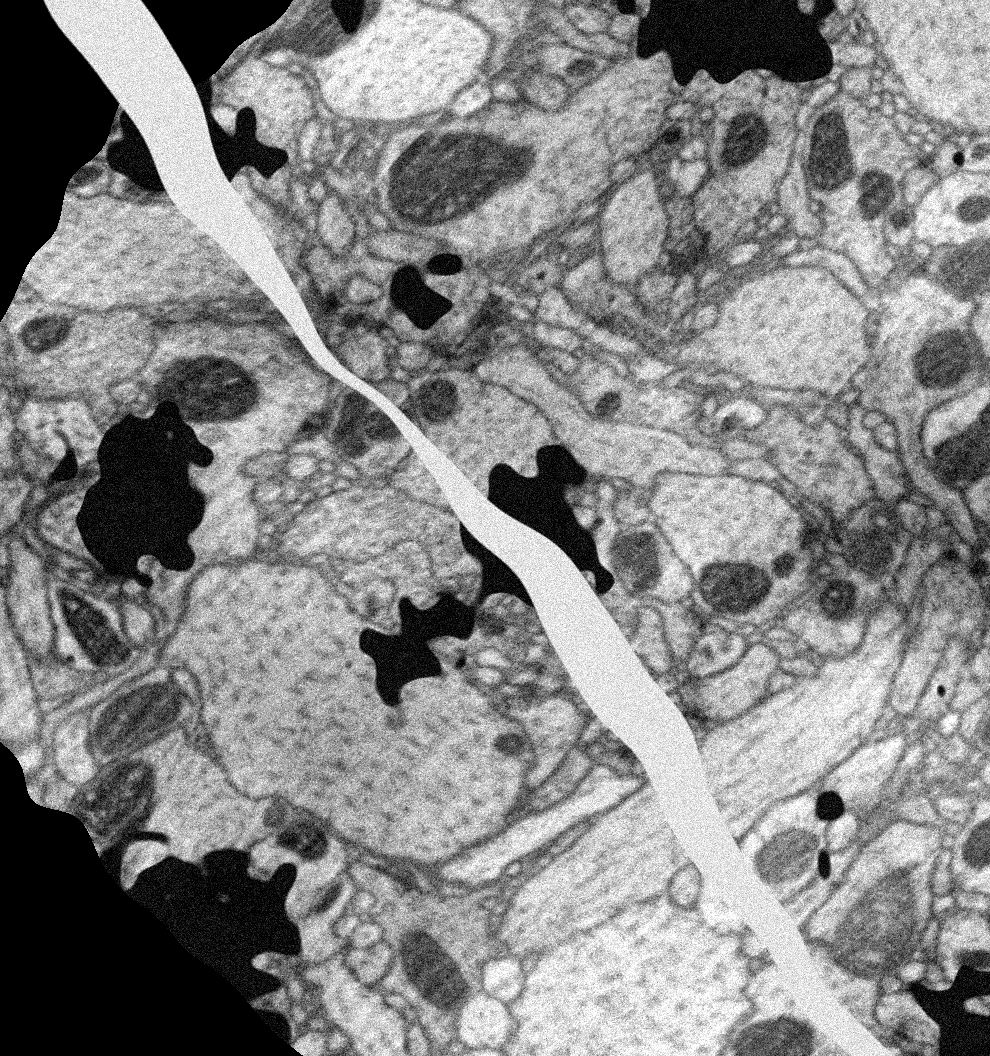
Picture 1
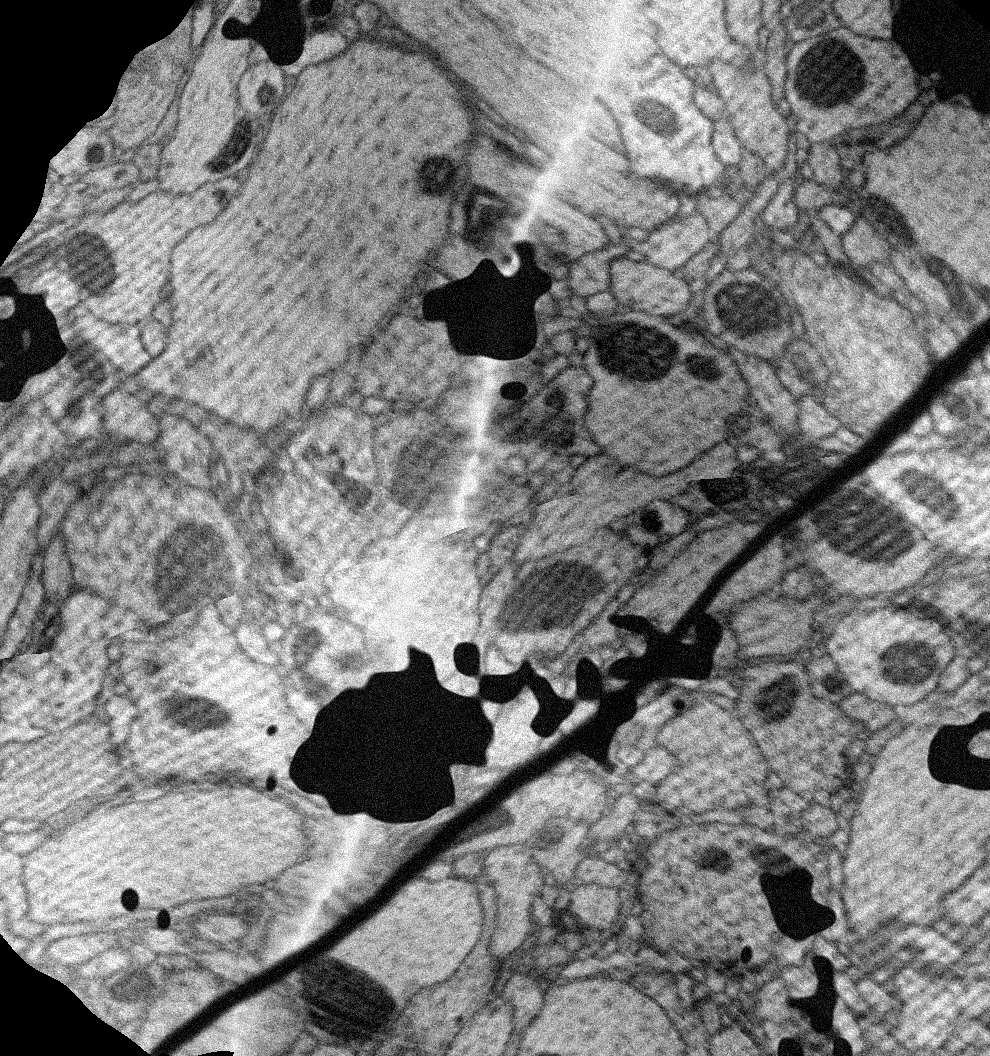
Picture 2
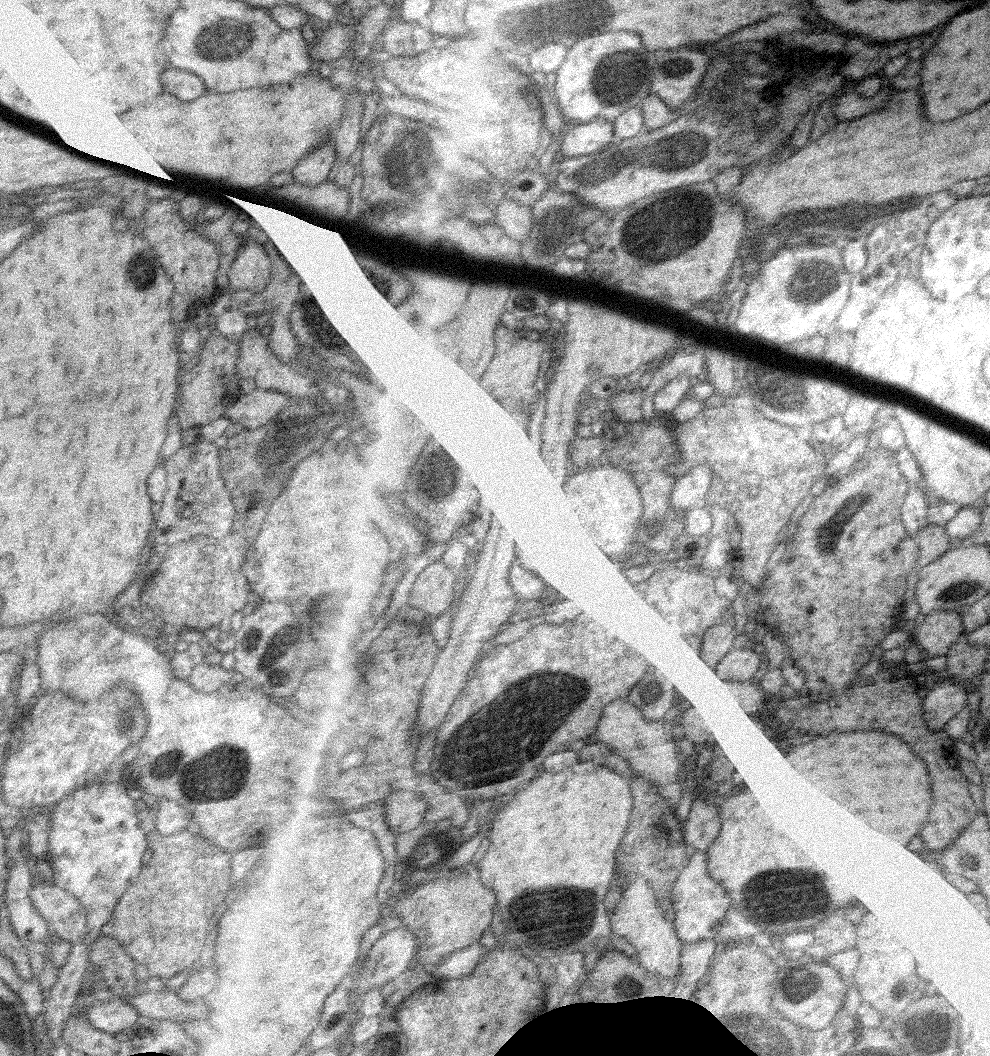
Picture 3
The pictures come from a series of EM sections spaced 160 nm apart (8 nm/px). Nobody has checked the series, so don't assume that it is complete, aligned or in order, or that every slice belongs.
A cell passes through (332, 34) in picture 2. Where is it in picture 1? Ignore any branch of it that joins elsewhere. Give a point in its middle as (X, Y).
(601, 791)

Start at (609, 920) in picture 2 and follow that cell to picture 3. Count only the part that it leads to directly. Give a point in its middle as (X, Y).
(743, 699)

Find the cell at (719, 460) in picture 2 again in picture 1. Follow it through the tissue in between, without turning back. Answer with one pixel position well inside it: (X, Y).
(633, 454)

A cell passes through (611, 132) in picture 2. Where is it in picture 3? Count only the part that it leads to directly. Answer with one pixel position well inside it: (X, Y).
(184, 87)

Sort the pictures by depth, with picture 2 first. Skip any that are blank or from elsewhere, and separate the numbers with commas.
2, 3, 1

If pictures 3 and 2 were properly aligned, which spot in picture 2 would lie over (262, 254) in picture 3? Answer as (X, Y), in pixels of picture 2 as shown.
(539, 311)

